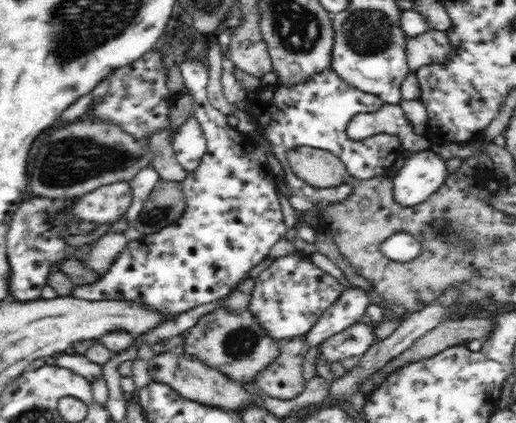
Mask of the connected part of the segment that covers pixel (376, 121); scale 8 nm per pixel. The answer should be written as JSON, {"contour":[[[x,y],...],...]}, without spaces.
{"contour":[[[384,103],[378,112],[360,113],[347,126],[347,136],[354,141],[376,134],[390,134],[399,138],[401,146],[412,154],[428,148],[428,142],[414,133],[401,105]]]}

